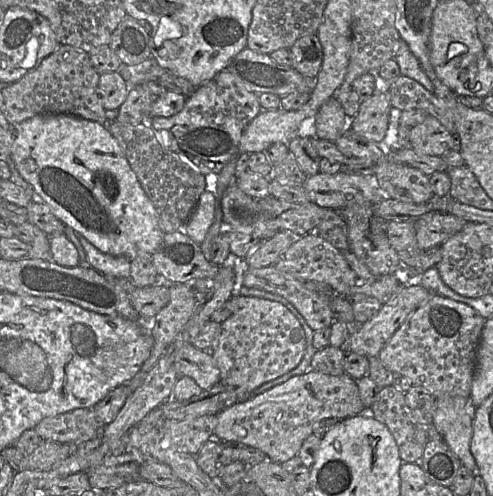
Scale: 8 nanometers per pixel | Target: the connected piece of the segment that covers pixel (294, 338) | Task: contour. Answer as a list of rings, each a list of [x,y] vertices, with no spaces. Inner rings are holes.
[[[236,295],[236,310],[221,323],[213,358],[220,371],[220,383],[253,392],[262,384],[270,382],[295,369],[306,350],[304,329],[298,319],[280,302],[253,296]]]

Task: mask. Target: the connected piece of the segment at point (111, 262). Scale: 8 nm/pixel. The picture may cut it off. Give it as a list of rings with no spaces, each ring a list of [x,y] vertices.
[[[77,235],[86,254],[87,268],[93,268],[104,276],[128,279],[131,262],[124,256],[102,253],[83,236]]]

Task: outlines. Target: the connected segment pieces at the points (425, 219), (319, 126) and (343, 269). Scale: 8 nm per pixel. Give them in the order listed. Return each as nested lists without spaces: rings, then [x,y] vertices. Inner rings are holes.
[[[430,212],[415,222],[415,235],[420,249],[429,250],[441,246],[466,225],[467,221],[450,213]]]
[[[330,98],[315,115],[316,138],[335,142],[348,128],[347,117],[341,103]]]
[[[309,232],[302,236],[281,255],[274,266],[298,280],[322,282],[331,287],[335,294],[347,295],[349,290],[357,284],[357,275],[343,252],[316,232]]]

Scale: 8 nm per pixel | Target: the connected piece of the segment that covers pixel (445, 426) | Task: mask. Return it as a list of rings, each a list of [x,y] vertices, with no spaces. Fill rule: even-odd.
[[[444,395],[435,398],[436,411],[432,426],[437,429],[462,465],[477,476],[477,464],[470,449],[476,412],[471,397]]]

